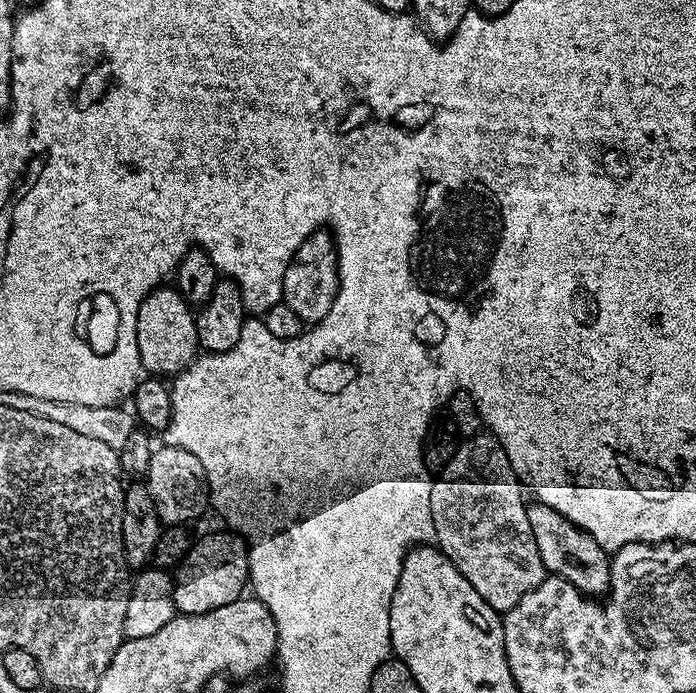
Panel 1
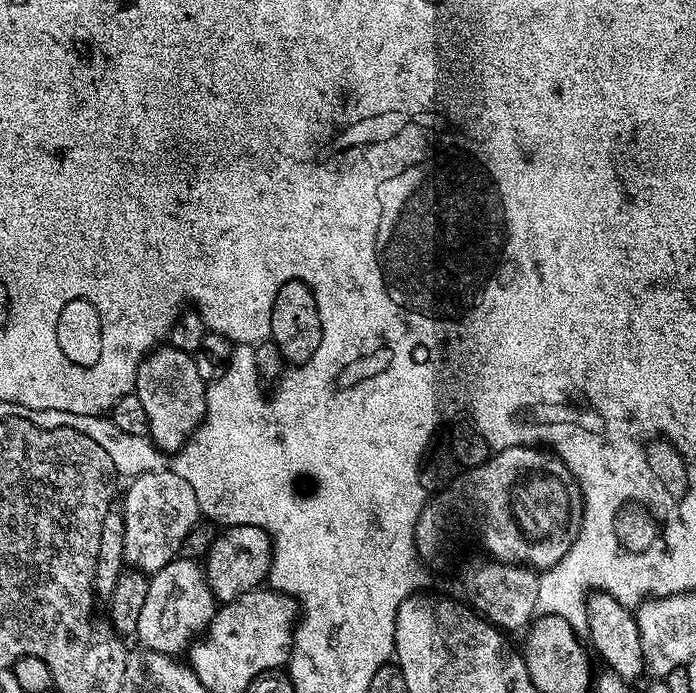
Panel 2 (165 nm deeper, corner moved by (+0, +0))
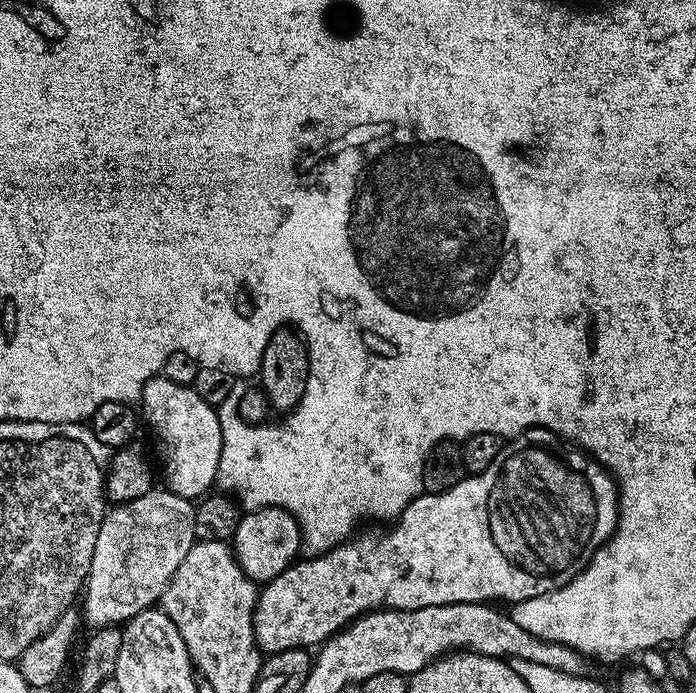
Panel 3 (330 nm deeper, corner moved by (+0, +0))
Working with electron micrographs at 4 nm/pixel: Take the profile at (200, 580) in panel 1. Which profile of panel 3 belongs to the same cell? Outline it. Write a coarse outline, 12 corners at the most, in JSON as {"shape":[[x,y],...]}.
{"shape":[[285,508],[241,515],[230,547],[263,586],[301,555]]}

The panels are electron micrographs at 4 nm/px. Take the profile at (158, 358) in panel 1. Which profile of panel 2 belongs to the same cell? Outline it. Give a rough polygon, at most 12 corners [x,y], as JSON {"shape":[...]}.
{"shape":[[157,346],[136,371],[148,436],[180,451],[204,421],[196,356]]}

